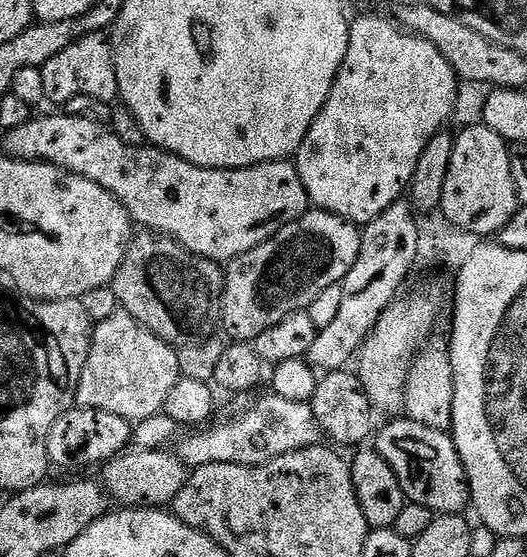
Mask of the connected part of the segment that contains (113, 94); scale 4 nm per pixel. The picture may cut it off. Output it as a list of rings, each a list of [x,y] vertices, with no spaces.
[[[104,34],[84,36],[62,54],[54,54],[50,62],[46,62],[40,69],[42,82],[46,85],[45,101],[52,104],[68,104],[79,96],[85,96],[88,100],[97,100],[100,104],[108,104],[119,97],[118,78],[114,70],[114,58],[112,57],[112,45],[109,37]]]

